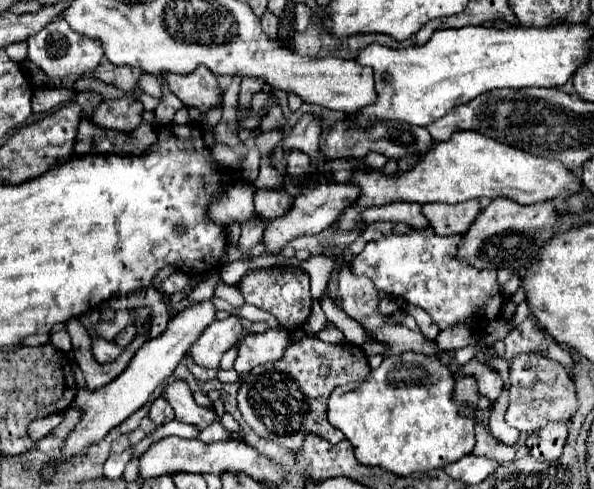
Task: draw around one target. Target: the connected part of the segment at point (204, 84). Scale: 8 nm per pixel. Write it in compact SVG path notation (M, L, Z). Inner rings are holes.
M198 66L190 74L172 74L172 72L166 72L162 76L164 76L168 88L186 106L196 106L202 114L208 108L212 108L214 104L222 102L222 94L220 94L216 76L206 66Z

